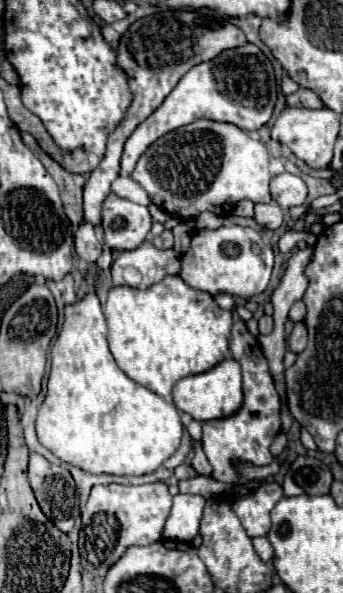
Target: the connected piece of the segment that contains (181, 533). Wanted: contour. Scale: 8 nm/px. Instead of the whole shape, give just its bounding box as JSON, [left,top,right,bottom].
[164,495,206,543]

